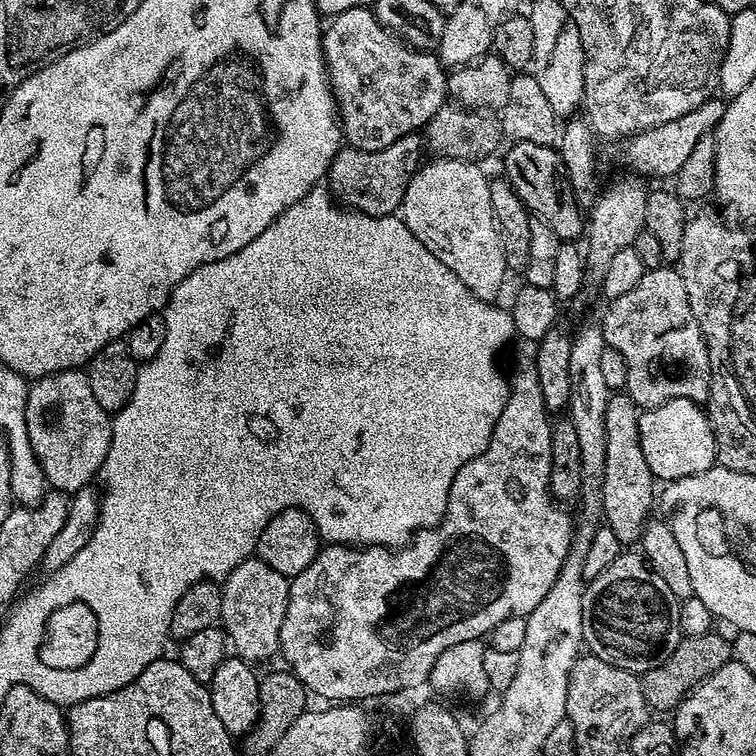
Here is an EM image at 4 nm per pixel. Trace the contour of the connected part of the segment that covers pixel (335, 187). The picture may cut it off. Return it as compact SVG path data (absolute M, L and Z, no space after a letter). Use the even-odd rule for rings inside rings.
M420 134L398 138L398 142L394 142L394 146L386 146L386 150L367 152L345 147L328 167L326 187L336 203L345 209L366 216L391 216L401 211L406 186L412 173L421 167L420 155L425 155L425 152L426 141Z

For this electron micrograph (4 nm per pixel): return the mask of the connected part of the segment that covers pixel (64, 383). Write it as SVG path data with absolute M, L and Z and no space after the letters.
M67 368L64 372L55 372L49 376L41 376L31 381L28 389L28 397L26 398L26 428L30 434L30 444L34 446L34 454L38 458L38 462L44 471L44 479L55 491L67 492L69 494L89 487L93 483L92 479L101 475L104 467L104 459L110 450L110 438L112 437L112 421L110 413L102 410L102 406L98 406L98 402L94 398L93 392L90 390L90 382L88 381L87 371Z

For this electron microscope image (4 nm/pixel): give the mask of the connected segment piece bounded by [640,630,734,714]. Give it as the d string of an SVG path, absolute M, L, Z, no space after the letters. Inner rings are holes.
M719 630L697 636L684 636L674 654L666 658L666 662L643 673L640 685L649 709L656 714L671 713L675 710L707 676L714 674L714 670L722 670L722 666L732 661L734 658L732 643L733 641L728 636L724 637Z

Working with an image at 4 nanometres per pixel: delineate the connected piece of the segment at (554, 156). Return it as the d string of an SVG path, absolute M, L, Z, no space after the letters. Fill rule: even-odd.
M521 140L515 141L511 147L504 156L503 179L508 181L508 185L527 206L529 213L546 222L546 226L550 226L550 230L554 230L554 234L558 234L562 242L579 241L579 236L581 239L586 232L586 216L580 203L574 198L568 171L559 151L546 144Z

